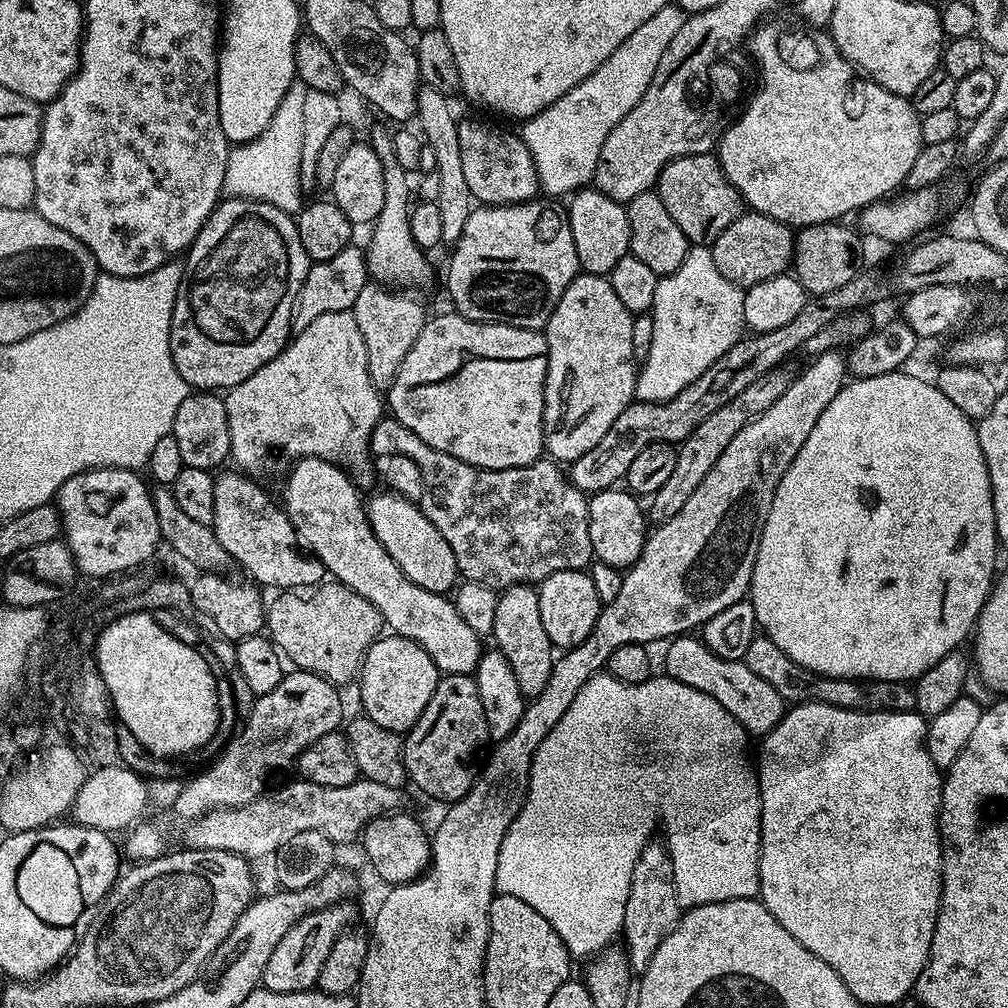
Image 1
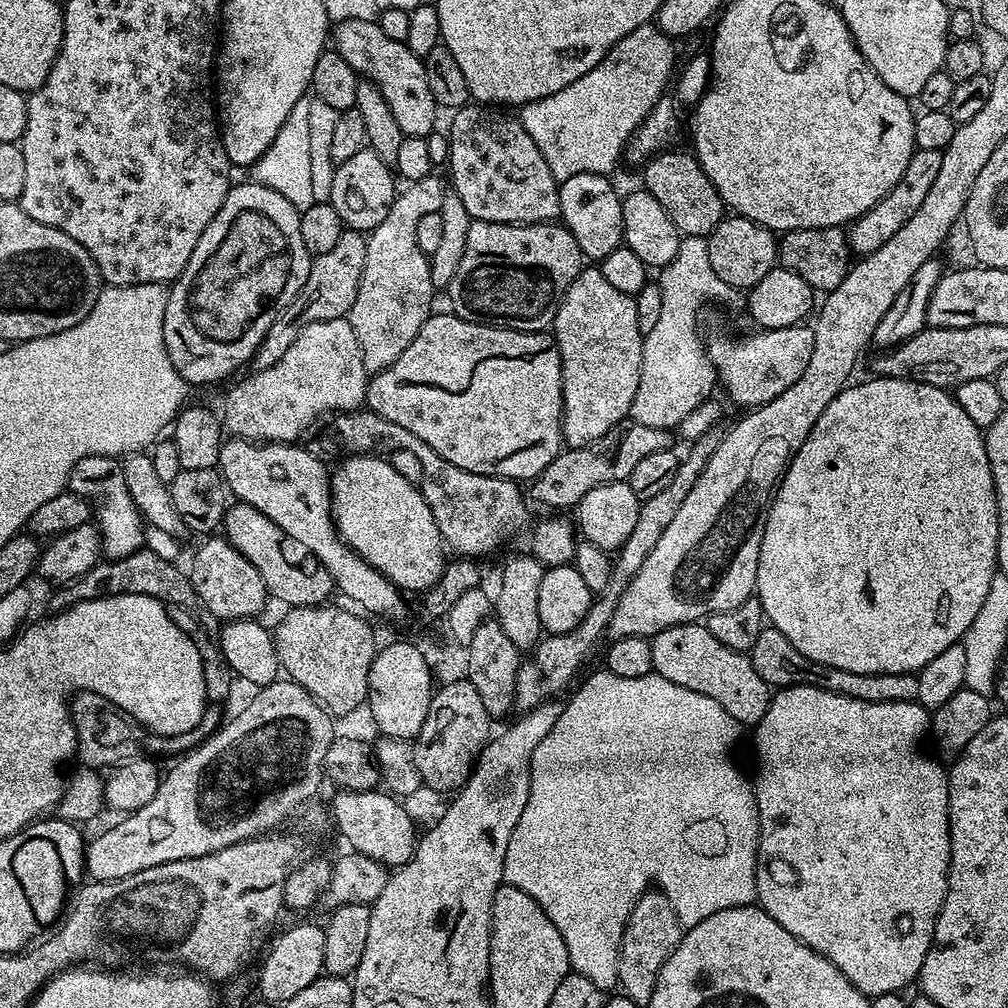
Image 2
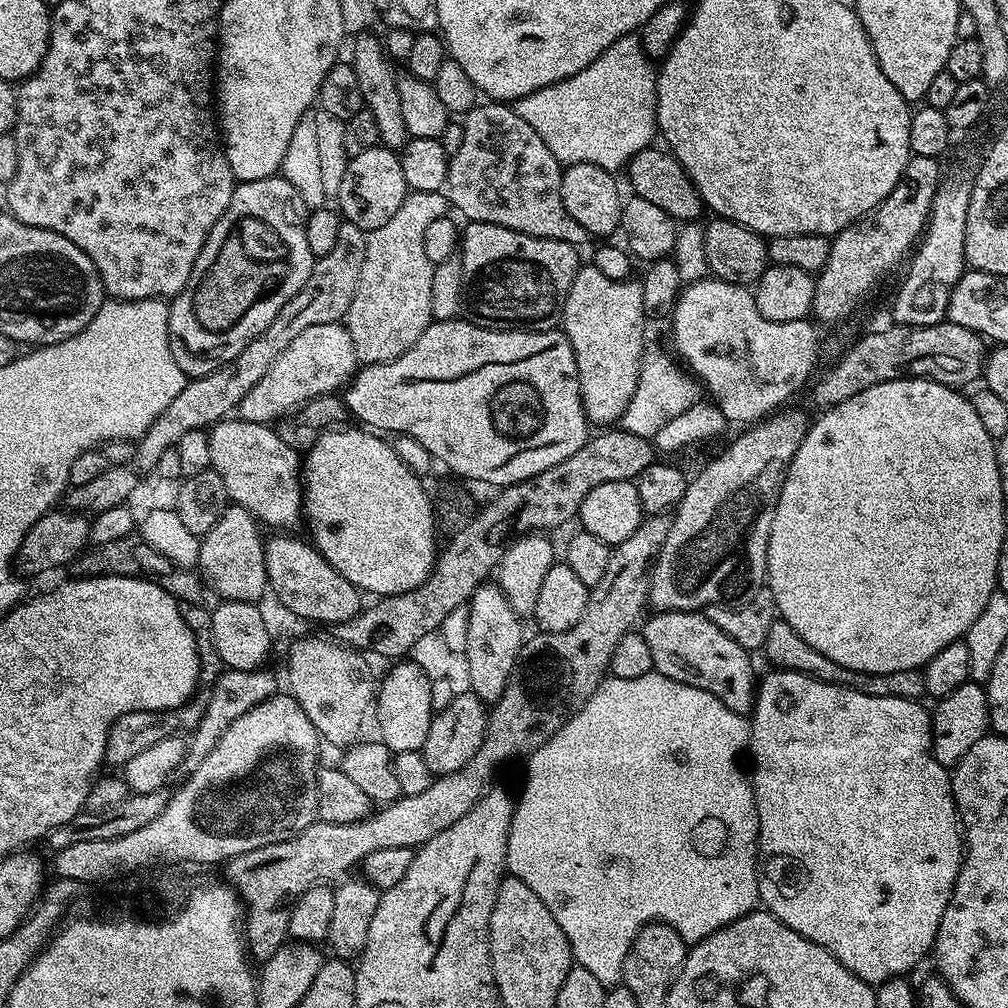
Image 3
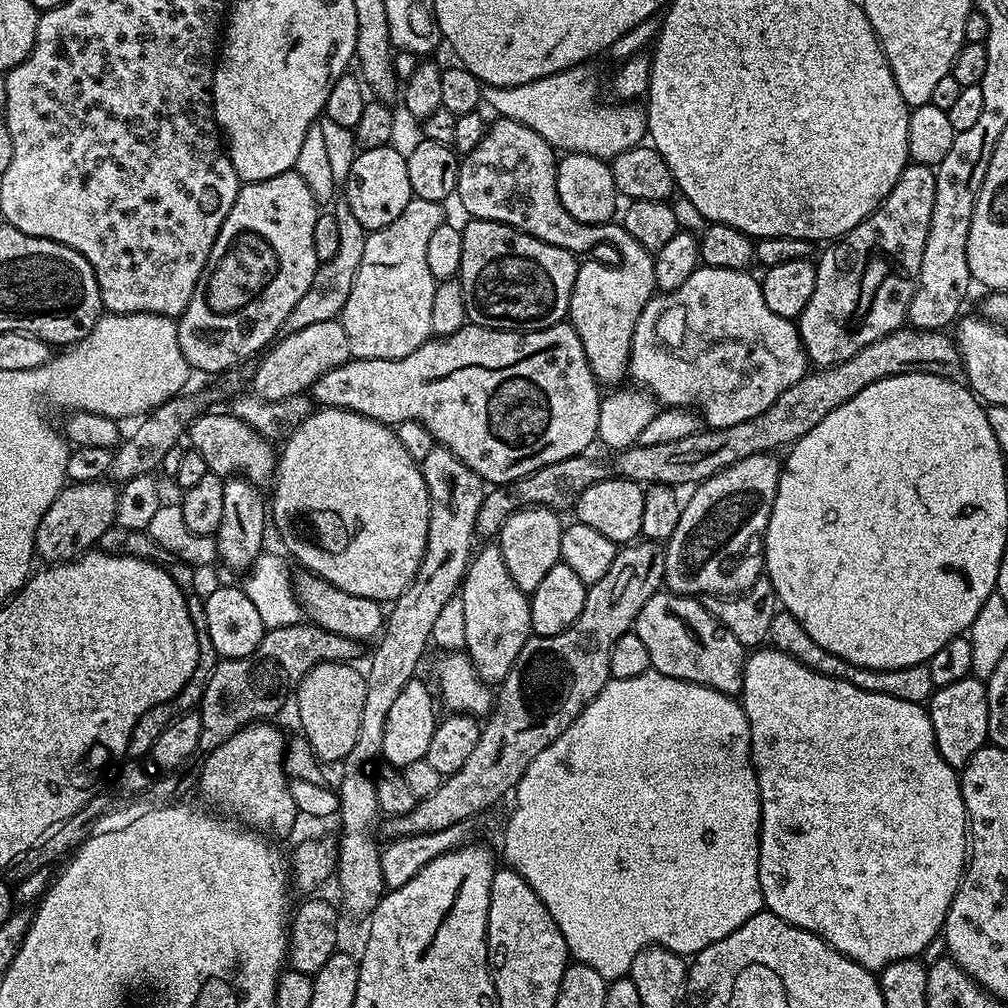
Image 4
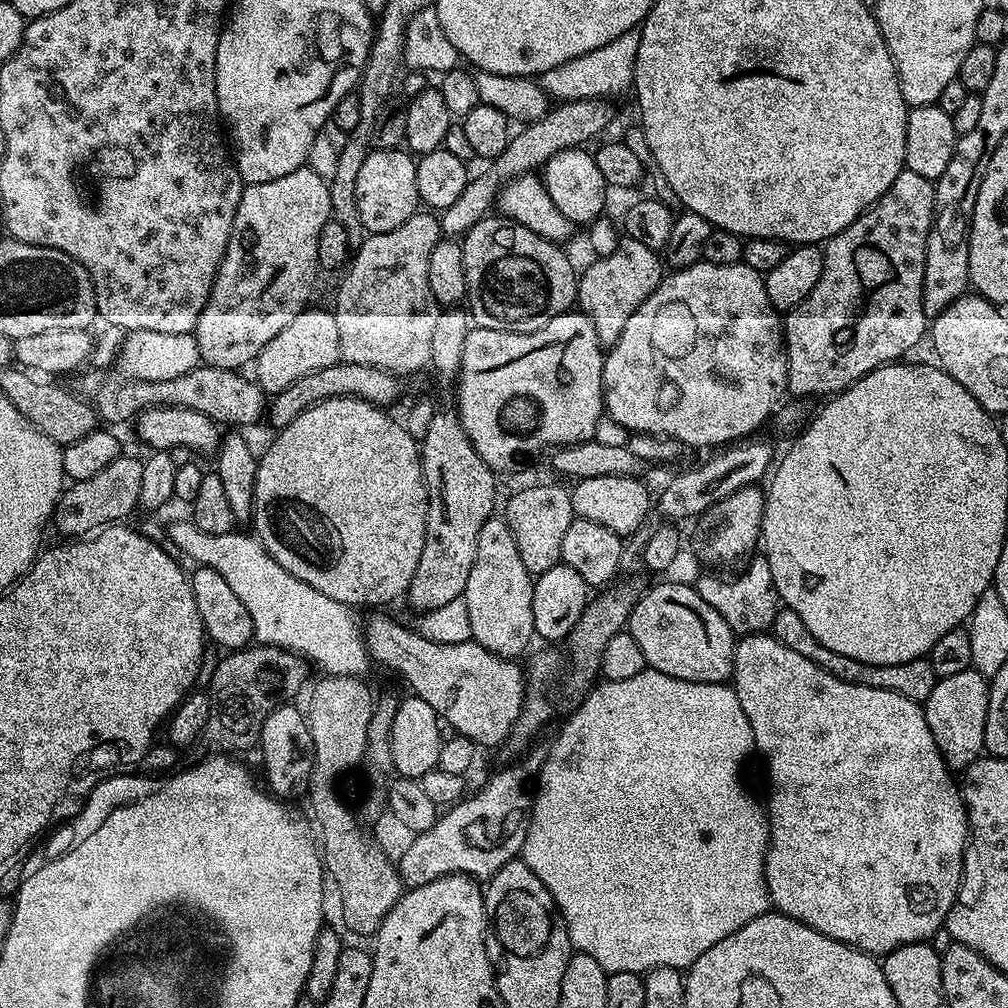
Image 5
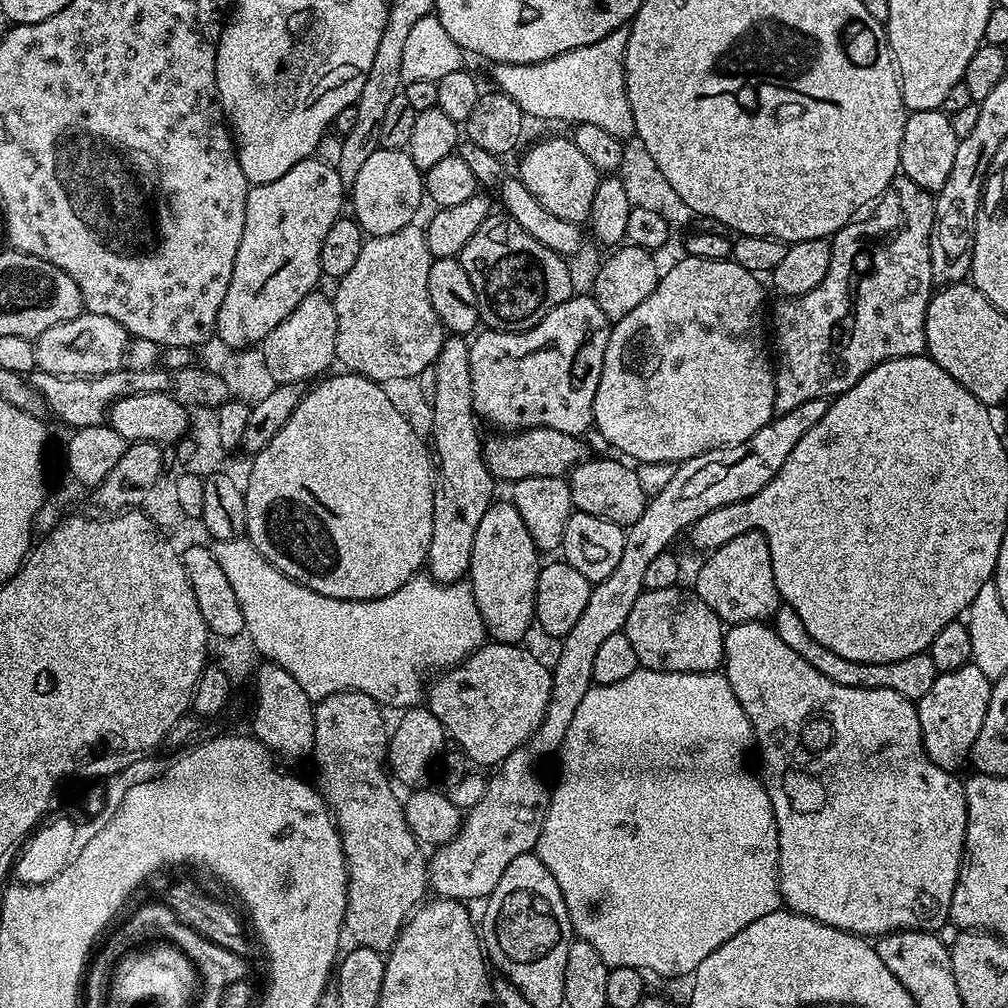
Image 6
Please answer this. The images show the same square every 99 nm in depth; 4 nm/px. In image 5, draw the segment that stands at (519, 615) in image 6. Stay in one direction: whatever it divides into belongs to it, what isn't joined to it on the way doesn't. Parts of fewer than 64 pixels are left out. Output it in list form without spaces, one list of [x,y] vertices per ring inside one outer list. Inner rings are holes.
[[[502,518],[488,520],[478,533],[478,554],[474,554],[474,567],[462,597],[470,614],[472,639],[496,656],[520,658],[534,640],[533,583],[508,523]]]

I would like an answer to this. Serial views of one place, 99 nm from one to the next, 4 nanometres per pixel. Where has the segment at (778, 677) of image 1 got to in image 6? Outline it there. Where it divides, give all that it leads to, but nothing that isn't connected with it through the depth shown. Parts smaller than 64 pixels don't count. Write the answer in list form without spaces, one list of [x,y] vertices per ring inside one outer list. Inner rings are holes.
[[[781,603],[780,609],[772,616],[770,627],[778,634],[778,638],[782,638],[782,642],[786,642],[786,646],[790,646],[790,650],[794,650],[794,654],[798,654],[798,658],[806,658],[806,662],[810,662],[810,666],[814,666],[818,674],[826,674],[826,678],[830,678],[830,682],[838,686],[894,690],[908,700],[919,702],[930,691],[930,686],[934,686],[938,675],[934,658],[927,652],[910,654],[910,658],[902,658],[898,662],[854,662],[850,658],[842,658],[842,654],[826,650],[826,646],[822,646],[818,638],[810,635],[802,618],[798,618],[797,612],[789,604]]]

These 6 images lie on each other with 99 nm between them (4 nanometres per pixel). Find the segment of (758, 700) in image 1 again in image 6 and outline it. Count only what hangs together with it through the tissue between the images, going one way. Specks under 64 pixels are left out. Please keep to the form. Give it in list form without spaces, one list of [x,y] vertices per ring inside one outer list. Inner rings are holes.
[[[684,586],[641,592],[622,630],[630,638],[641,668],[659,672],[715,672],[724,662],[725,625],[695,591],[687,592]]]

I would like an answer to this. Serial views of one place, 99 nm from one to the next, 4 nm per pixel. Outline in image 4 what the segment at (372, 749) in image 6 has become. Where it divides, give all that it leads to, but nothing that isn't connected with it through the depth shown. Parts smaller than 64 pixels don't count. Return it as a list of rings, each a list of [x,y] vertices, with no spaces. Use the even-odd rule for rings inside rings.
[[[327,660],[324,664],[315,664],[303,680],[294,689],[294,708],[300,719],[303,739],[311,746],[315,759],[343,761],[354,742],[358,742],[358,725],[362,723],[362,705],[366,703],[367,679],[348,662]]]

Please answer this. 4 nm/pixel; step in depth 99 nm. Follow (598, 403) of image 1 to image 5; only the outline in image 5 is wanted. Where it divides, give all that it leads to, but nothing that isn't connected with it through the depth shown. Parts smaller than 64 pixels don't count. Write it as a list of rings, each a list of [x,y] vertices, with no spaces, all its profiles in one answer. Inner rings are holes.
[[[622,242],[614,250],[614,254],[596,256],[593,264],[585,272],[581,271],[578,276],[576,304],[579,311],[584,312],[586,318],[590,318],[590,322],[594,322],[594,330],[604,346],[618,342],[618,334],[622,334],[622,324],[626,319],[625,314],[638,310],[638,306],[642,306],[642,302],[646,302],[646,298],[654,294],[662,279],[662,272],[659,272],[662,260],[657,249],[643,249],[642,255],[648,259],[649,268],[649,272],[643,272],[634,261],[628,260],[627,247],[629,248],[629,245]]]

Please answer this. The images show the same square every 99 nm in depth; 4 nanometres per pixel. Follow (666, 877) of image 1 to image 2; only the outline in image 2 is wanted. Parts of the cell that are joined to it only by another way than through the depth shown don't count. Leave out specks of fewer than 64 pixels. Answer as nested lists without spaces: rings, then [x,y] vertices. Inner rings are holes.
[[[649,890],[638,898],[634,910],[630,910],[630,918],[622,934],[622,946],[618,958],[618,988],[637,1006],[647,1006],[650,994],[654,994],[654,986],[658,982],[658,974],[670,958],[670,954],[680,945],[682,925],[674,906],[670,906],[670,898],[659,890]]]

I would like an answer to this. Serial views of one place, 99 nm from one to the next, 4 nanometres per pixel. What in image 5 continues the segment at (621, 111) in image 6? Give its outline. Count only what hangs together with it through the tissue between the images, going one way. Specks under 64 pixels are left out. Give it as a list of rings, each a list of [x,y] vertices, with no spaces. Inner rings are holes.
[[[631,28],[625,34],[614,38],[613,42],[606,42],[606,46],[598,46],[598,50],[590,50],[590,54],[582,54],[578,58],[570,58],[570,62],[562,62],[562,66],[554,66],[554,70],[539,77],[538,83],[535,79],[526,76],[507,76],[477,71],[474,75],[474,82],[478,86],[478,98],[481,104],[494,106],[494,110],[502,110],[502,114],[506,114],[509,121],[520,120],[521,125],[529,124],[546,115],[550,107],[548,96],[553,96],[553,101],[556,102],[603,101],[605,98],[612,98],[608,96],[631,89],[640,42],[639,28]],[[536,84],[541,84],[545,93],[540,92]]]

